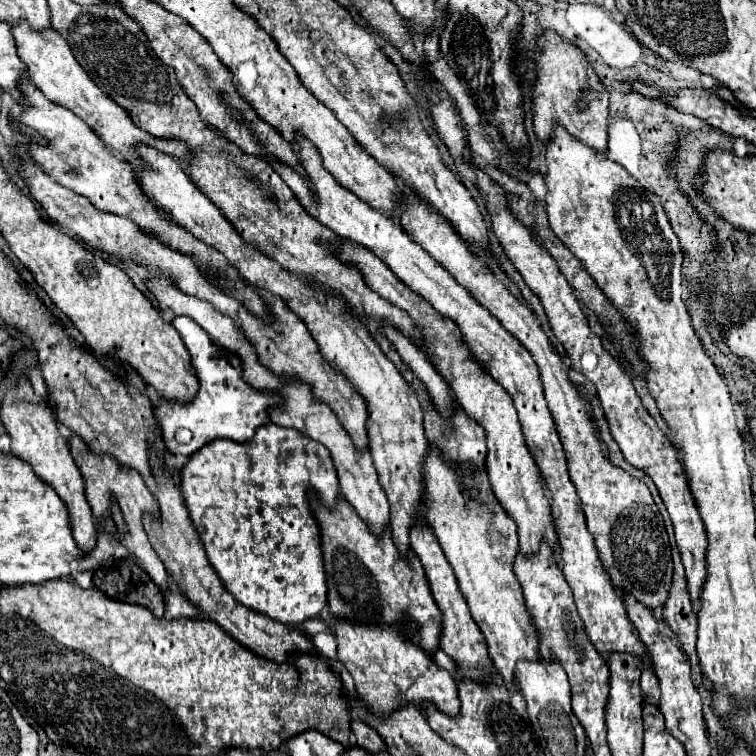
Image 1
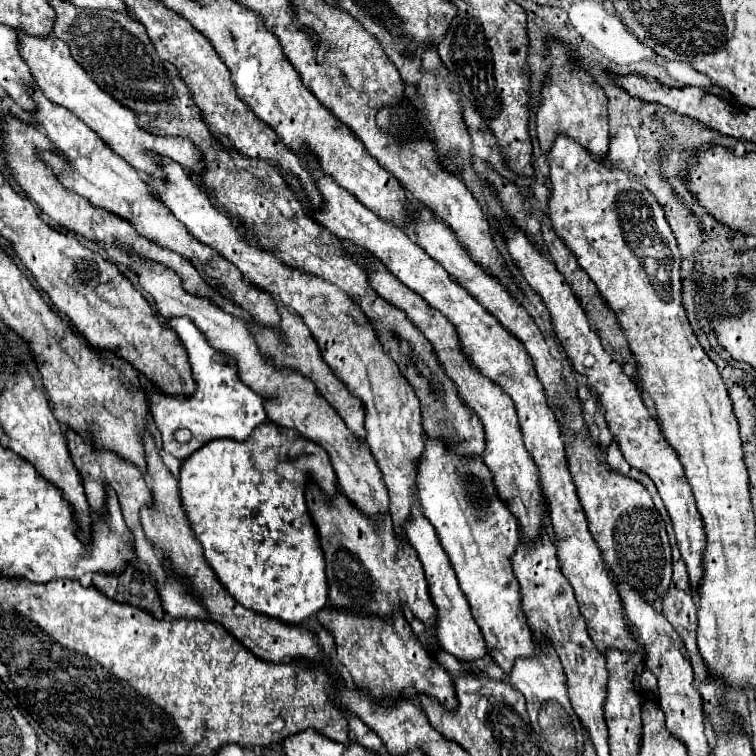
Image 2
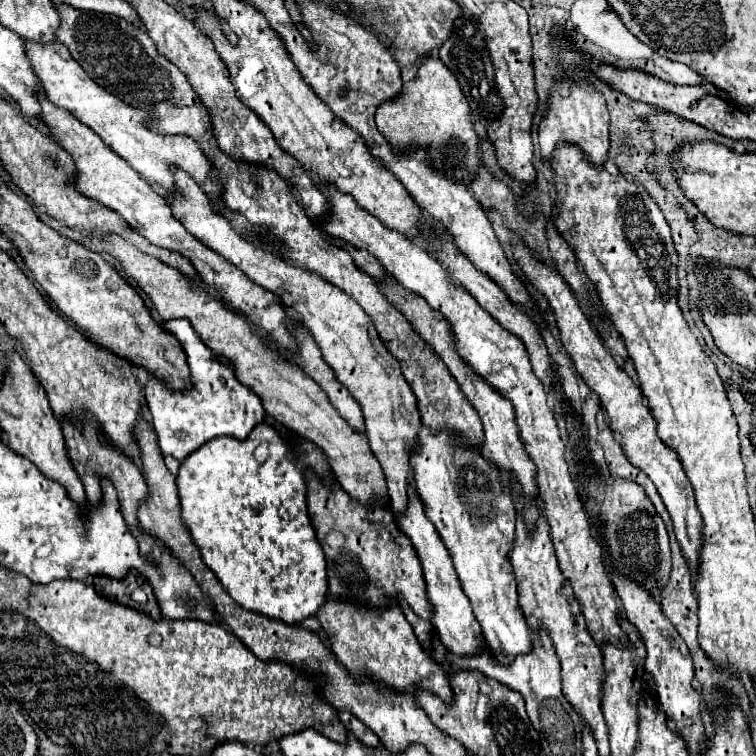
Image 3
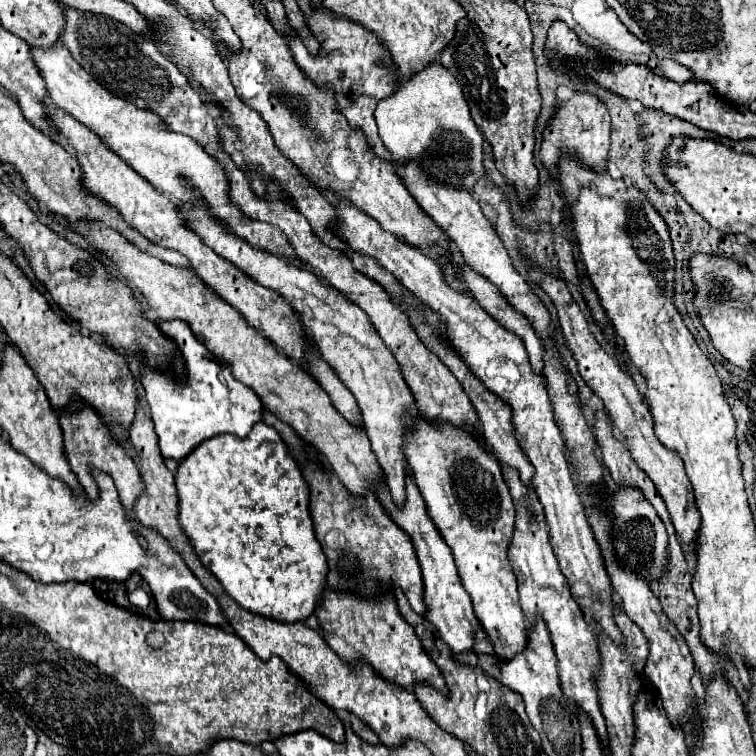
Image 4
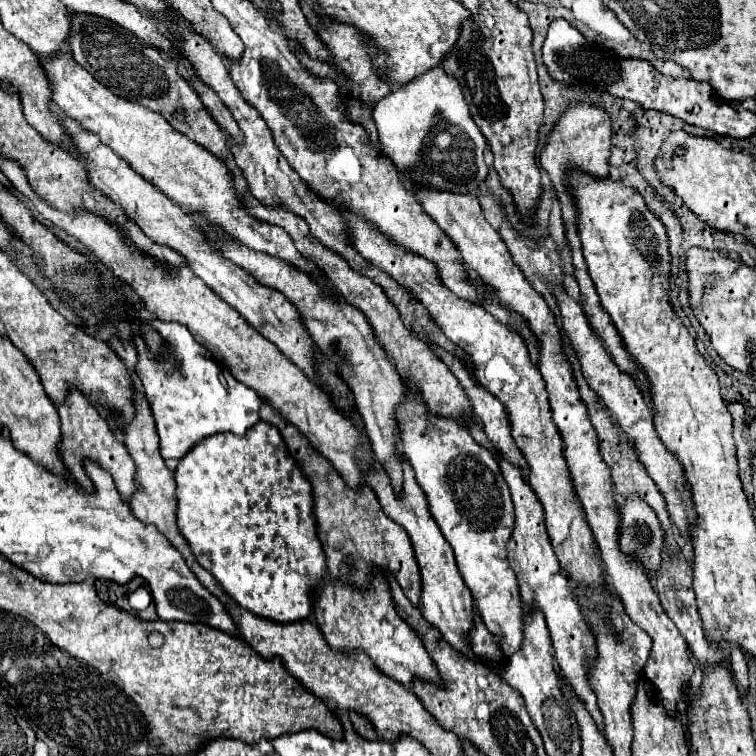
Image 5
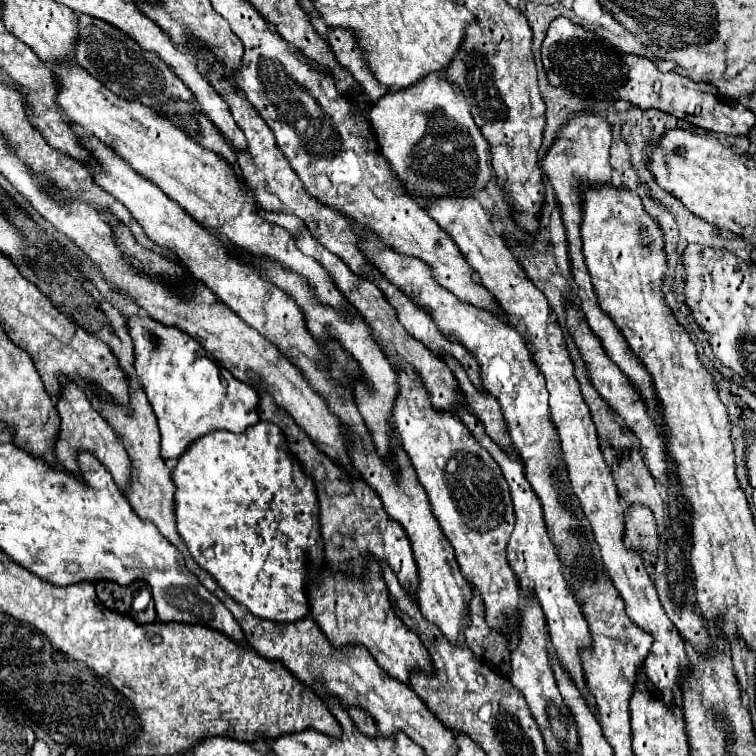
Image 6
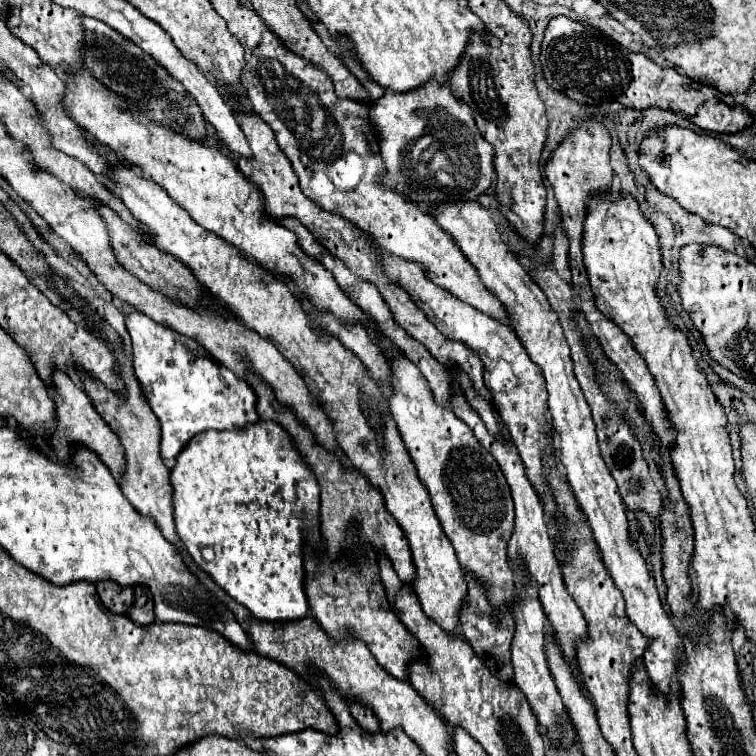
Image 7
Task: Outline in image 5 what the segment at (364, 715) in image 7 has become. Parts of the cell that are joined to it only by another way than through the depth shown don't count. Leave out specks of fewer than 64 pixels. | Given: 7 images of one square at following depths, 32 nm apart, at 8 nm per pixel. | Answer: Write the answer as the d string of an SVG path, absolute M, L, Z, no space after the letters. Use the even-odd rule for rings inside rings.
M350 712L350 722L352 722L354 730L356 730L356 732L358 732L362 738L366 738L366 740L370 740L370 742L378 740L378 736L376 736L376 732L374 732L372 724L370 724L366 718L360 718L360 714Z

